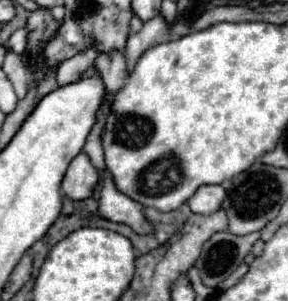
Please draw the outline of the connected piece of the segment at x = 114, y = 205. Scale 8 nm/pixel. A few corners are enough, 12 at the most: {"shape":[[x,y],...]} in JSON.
{"shape":[[107,171],[99,215],[137,233],[153,229],[137,201],[117,191]]}

